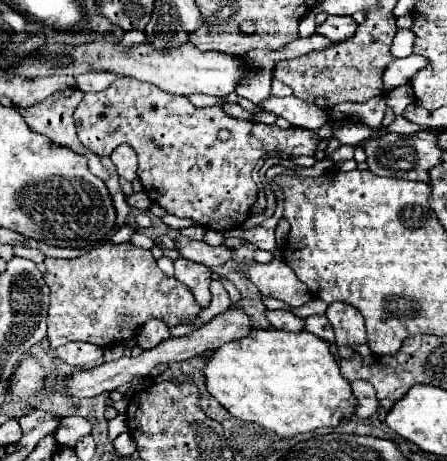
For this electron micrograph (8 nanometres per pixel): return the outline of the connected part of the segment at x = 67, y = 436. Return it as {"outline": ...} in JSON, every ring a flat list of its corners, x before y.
{"outline":[[70,415,70,417,62,417,60,419,60,427,56,431,56,441,60,445,76,445,76,441,84,435,90,433,90,423,84,417,78,415]]}

